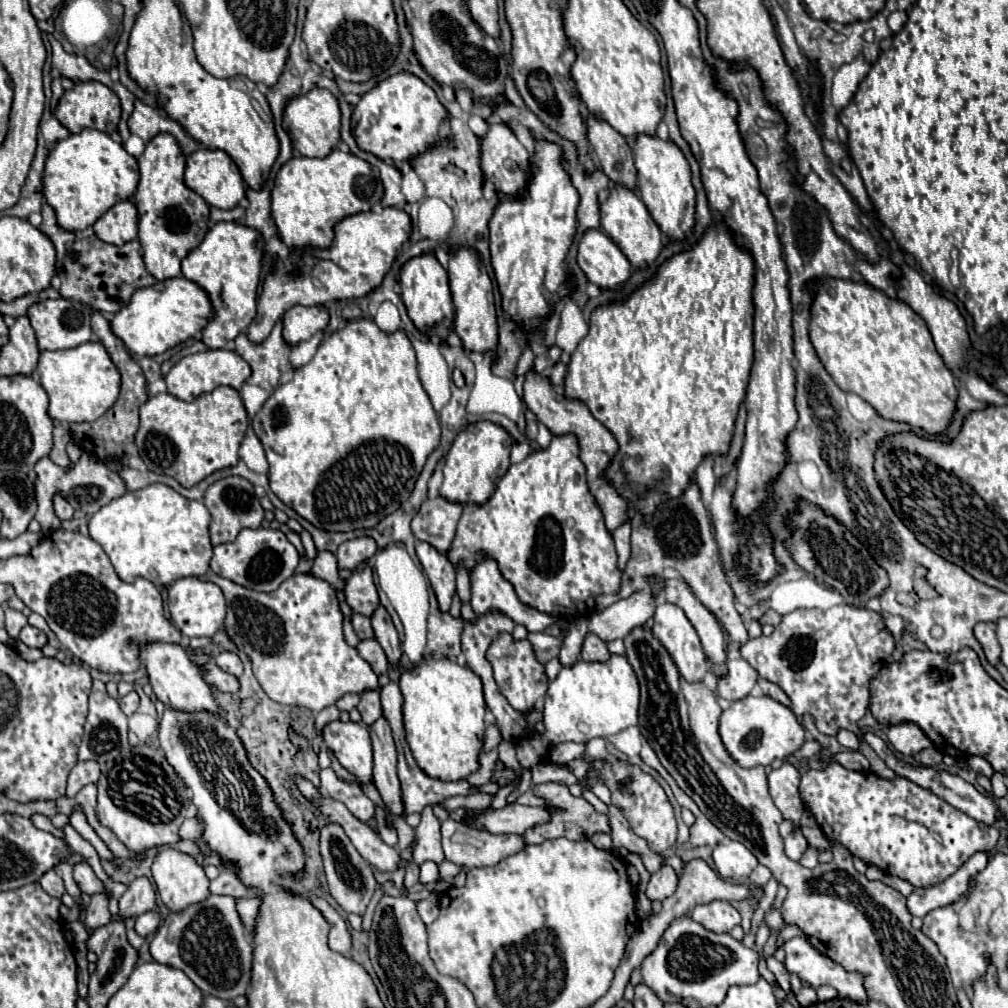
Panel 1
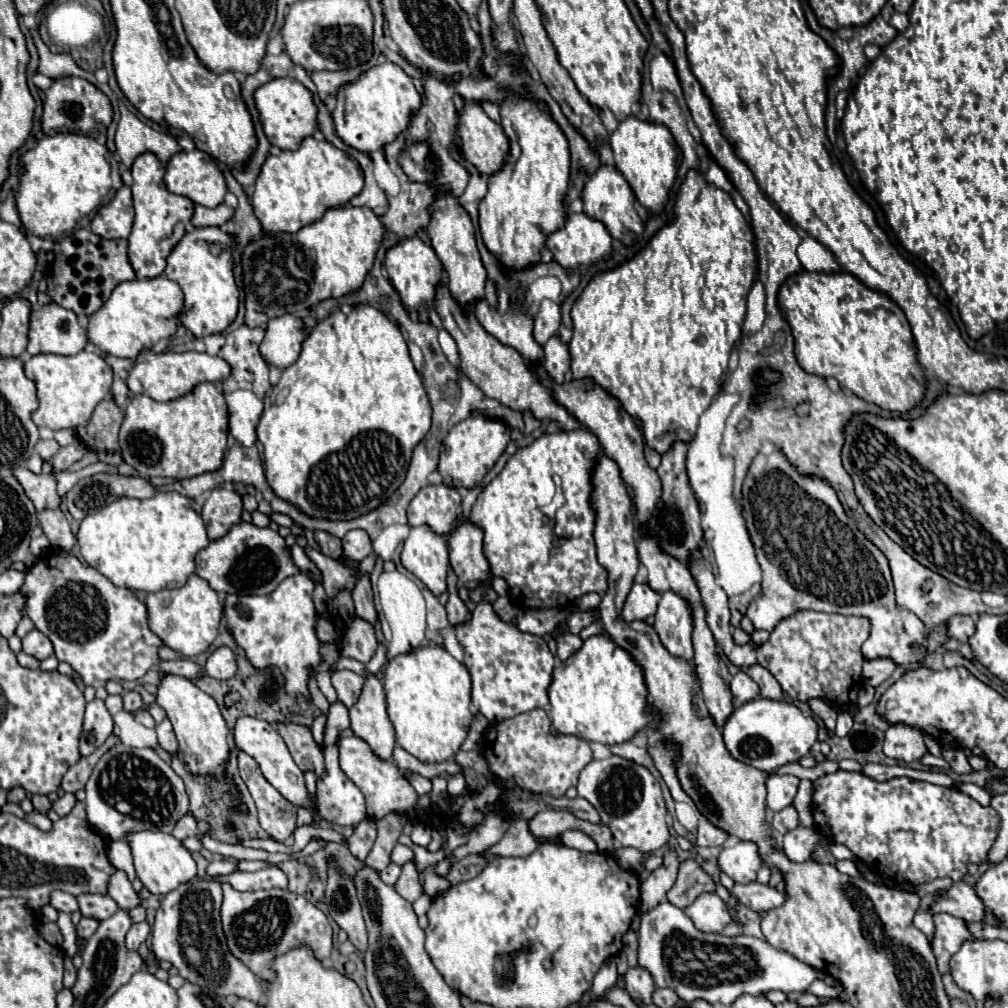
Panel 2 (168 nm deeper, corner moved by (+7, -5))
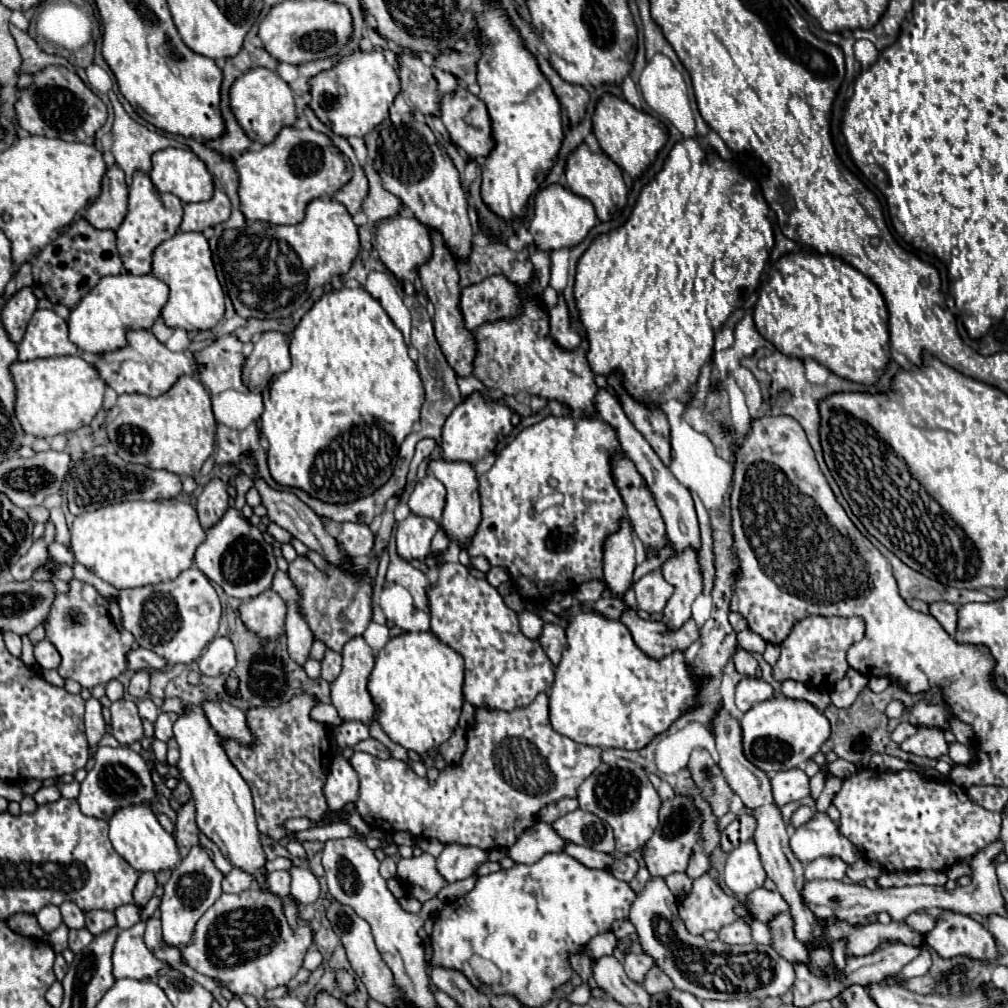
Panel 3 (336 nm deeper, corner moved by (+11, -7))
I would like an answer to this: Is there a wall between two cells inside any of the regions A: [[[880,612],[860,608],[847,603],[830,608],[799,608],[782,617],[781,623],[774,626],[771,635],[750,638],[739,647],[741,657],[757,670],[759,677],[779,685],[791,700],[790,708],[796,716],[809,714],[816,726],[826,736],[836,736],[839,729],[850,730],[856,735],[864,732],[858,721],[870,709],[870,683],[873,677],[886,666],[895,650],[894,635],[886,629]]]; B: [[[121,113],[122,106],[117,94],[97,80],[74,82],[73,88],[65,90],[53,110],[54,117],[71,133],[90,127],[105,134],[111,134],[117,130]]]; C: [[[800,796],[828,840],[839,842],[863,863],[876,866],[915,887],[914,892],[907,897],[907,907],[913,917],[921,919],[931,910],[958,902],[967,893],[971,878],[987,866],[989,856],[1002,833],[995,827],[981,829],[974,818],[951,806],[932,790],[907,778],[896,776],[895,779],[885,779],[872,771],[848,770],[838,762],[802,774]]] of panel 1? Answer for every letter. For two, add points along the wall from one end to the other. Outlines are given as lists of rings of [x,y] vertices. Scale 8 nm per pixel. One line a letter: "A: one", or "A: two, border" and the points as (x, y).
A: one
B: one
C: two, border (990, 854), (986, 851), (976, 852), (959, 869), (939, 883), (915, 887)

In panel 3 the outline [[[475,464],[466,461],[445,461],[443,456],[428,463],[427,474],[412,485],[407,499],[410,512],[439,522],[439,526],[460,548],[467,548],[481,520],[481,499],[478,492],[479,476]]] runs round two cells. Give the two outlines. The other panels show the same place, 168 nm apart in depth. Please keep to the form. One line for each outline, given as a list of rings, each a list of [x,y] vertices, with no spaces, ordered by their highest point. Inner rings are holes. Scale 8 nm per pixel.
[[[443,456],[432,459],[428,463],[427,472],[436,476],[442,481],[446,489],[446,506],[443,517],[439,521],[439,526],[451,539],[451,542],[458,544],[460,548],[467,548],[476,533],[476,529],[481,520],[481,499],[478,492],[479,476],[476,475],[475,464],[466,461],[445,461]]]
[[[427,472],[424,478],[416,480],[412,485],[411,494],[406,503],[411,513],[439,522],[446,506],[446,494],[442,481]]]

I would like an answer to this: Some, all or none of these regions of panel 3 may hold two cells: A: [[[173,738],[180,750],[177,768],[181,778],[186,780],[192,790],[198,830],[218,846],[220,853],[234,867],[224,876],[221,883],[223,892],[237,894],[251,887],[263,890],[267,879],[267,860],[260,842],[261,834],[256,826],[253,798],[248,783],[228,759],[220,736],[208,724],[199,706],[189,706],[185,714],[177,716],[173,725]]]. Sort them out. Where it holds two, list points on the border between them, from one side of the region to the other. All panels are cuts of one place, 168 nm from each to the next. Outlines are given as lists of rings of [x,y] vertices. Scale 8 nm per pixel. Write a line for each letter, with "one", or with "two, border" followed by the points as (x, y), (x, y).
A: two, border (234, 868), (239, 868), (246, 872), (252, 878), (252, 886)

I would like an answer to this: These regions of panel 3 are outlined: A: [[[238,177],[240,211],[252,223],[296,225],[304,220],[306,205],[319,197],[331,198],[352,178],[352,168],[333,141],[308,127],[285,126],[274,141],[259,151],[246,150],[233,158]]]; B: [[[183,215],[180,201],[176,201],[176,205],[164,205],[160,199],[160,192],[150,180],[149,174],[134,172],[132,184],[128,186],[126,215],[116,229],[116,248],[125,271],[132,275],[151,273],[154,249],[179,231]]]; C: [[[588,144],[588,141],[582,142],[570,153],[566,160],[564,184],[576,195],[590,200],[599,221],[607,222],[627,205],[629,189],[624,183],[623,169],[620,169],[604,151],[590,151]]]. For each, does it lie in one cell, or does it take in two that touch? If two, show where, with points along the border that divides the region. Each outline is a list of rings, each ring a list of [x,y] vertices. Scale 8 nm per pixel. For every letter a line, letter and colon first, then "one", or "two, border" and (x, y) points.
A: one
B: one
C: one

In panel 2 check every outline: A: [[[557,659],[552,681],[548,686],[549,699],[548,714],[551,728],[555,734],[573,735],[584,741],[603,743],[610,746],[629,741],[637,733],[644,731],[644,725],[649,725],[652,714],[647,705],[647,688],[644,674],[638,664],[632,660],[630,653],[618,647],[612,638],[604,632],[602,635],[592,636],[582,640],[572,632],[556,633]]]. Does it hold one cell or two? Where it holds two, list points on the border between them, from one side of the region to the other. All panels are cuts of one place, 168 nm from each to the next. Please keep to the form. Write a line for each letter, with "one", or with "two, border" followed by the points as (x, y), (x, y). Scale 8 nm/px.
A: two, border (584, 640), (576, 652), (564, 660), (558, 661)

